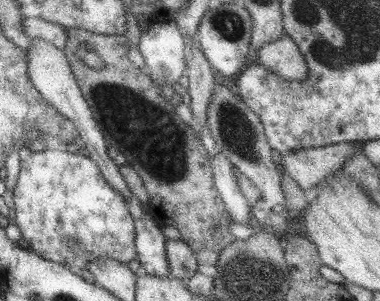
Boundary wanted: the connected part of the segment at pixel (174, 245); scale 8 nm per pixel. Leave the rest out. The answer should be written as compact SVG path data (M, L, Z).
M182 239L166 240L164 254L167 256L168 278L187 279L196 274L198 262L191 248Z

